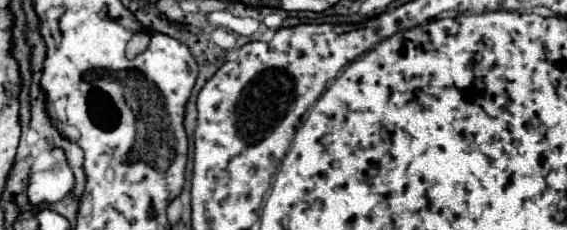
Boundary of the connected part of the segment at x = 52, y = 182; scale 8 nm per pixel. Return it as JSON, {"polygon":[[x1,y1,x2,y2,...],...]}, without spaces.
{"polygon":[[63,149,52,150,54,164,48,171,38,171,30,175,28,183,28,199,32,205,52,203,62,199,74,187,74,175,66,163]]}

